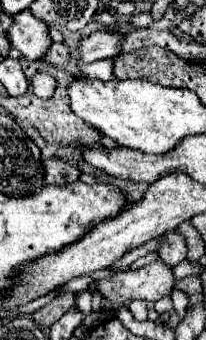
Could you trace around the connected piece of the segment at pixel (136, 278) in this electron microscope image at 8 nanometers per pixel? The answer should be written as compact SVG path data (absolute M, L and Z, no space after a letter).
M156 259L136 271L120 271L110 279L96 281L100 293L112 305L128 305L134 299L158 301L168 295L176 279L172 267L162 259Z

